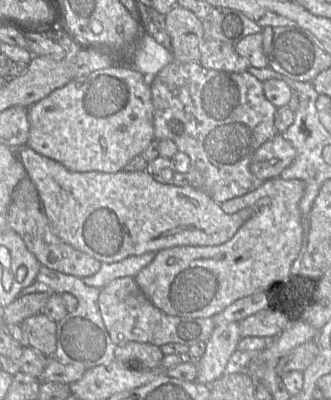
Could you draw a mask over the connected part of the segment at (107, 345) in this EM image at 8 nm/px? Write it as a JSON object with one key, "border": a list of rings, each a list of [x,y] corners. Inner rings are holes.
{"border":[[[41,265],[36,280],[49,286],[51,292],[70,293],[78,301],[73,312],[56,322],[56,351],[54,357],[65,364],[90,369],[115,360],[116,345],[112,342],[98,307],[100,289],[86,285],[79,277],[62,273]]]}

